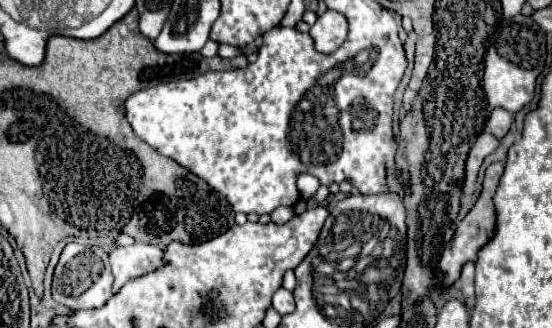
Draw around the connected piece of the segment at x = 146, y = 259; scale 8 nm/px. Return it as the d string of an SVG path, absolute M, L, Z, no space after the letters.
M134 243L128 247L116 247L110 253L110 265L116 277L114 291L118 291L126 281L158 269L162 263L162 249L158 245Z

